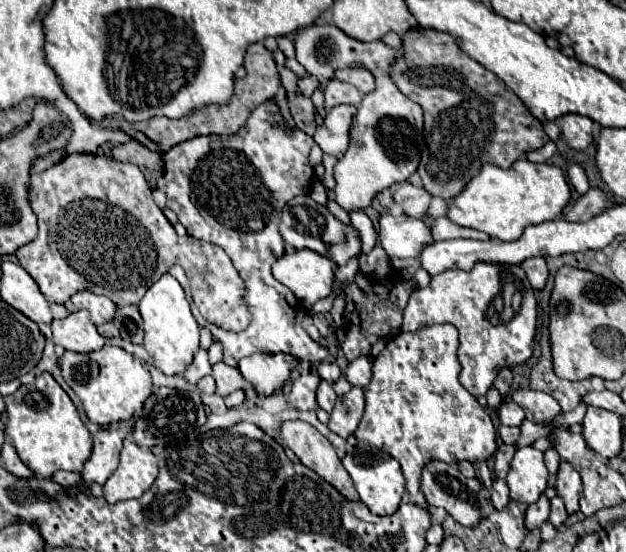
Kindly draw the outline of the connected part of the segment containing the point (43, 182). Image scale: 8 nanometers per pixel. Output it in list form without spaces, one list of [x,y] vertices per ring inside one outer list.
[[[68,154],[44,172],[32,174],[30,202],[38,216],[38,236],[32,244],[18,248],[16,258],[20,266],[38,282],[40,292],[50,302],[64,304],[72,294],[90,290],[94,294],[108,296],[116,306],[138,304],[146,290],[160,280],[172,264],[180,264],[188,272],[194,302],[206,322],[230,332],[248,328],[250,314],[244,302],[244,280],[232,266],[228,254],[216,244],[200,242],[189,235],[178,236],[162,210],[154,204],[152,190],[148,188],[138,166],[124,164],[108,156]]]

